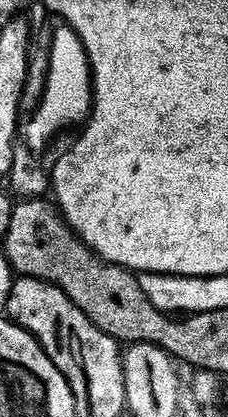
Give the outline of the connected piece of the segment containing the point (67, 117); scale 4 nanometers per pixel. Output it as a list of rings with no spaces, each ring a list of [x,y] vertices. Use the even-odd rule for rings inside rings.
[[[60,24],[52,34],[50,48],[46,51],[47,76],[38,104],[29,115],[26,128],[22,130],[23,141],[34,153],[41,153],[48,142],[62,129],[77,122],[81,123],[88,115],[92,104],[92,78],[88,54],[81,38],[71,26]]]

